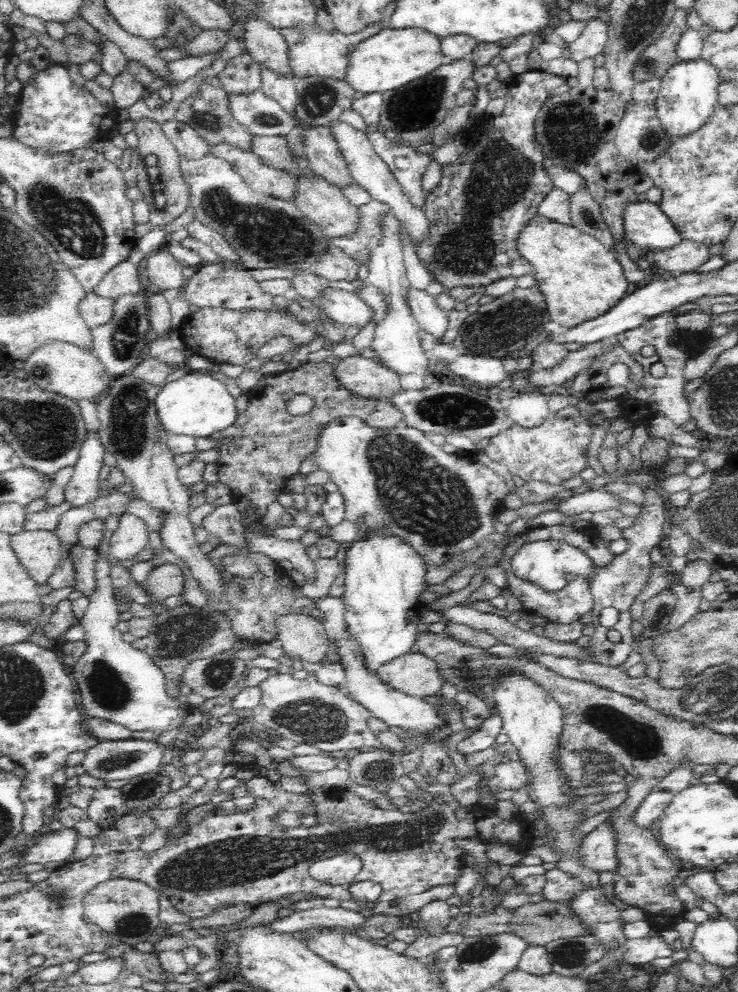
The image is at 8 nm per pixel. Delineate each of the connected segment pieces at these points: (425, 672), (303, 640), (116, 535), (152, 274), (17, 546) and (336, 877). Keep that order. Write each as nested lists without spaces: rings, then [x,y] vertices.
[[[408,653],[387,661],[377,670],[380,679],[395,690],[414,697],[430,697],[441,692],[445,680],[439,665],[423,653]]]
[[[287,614],[276,619],[276,636],[282,648],[296,658],[321,663],[328,652],[324,625],[313,616]]]
[[[124,513],[117,529],[110,536],[109,556],[118,562],[132,559],[138,552],[149,547],[149,533],[146,522]]]
[[[166,246],[150,254],[147,259],[146,272],[157,290],[180,289],[184,286],[186,279],[182,274],[183,267],[172,257]]]
[[[22,530],[11,535],[10,544],[26,574],[38,585],[44,584],[62,562],[62,543],[55,531]]]
[[[342,852],[324,860],[312,862],[312,878],[331,885],[351,883],[361,871],[361,860],[352,852]]]

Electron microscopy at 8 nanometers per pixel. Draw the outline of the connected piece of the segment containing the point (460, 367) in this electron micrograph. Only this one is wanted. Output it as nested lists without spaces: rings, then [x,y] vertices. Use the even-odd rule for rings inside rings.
[[[461,355],[452,362],[448,361],[448,370],[465,382],[477,385],[481,390],[488,388],[492,391],[492,386],[507,379],[502,360],[494,356]]]

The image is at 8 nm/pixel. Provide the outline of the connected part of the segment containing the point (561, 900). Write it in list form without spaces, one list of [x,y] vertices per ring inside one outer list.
[[[555,867],[546,871],[543,876],[546,877],[546,884],[542,889],[542,898],[546,902],[557,902],[559,905],[570,907],[572,898],[584,891],[584,883],[570,872]]]

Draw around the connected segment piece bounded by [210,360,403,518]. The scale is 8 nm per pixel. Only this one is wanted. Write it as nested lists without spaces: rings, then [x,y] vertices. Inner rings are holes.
[[[331,360],[318,363],[307,362],[297,369],[287,370],[278,375],[264,375],[256,384],[256,388],[248,392],[248,396],[248,408],[237,414],[235,423],[222,432],[216,433],[214,438],[210,438],[214,442],[212,448],[218,452],[214,462],[218,466],[218,480],[232,490],[233,502],[242,517],[248,514],[248,508],[254,508],[254,514],[260,518],[265,516],[267,506],[276,501],[278,494],[284,491],[286,482],[300,472],[302,462],[313,454],[313,449],[316,448],[316,437],[329,420],[341,416],[357,416],[374,428],[390,428],[400,424],[403,417],[403,414],[388,400],[364,398],[344,388],[333,377]],[[297,394],[305,394],[313,398],[312,410],[299,415],[288,412],[288,402]]]

